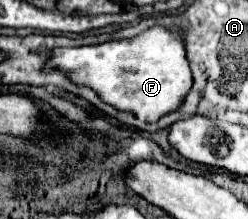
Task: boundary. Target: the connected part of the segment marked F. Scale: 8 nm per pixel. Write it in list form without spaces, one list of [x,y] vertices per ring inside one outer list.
[[[153,27],[133,39],[109,41],[89,47],[61,47],[45,69],[61,69],[75,83],[87,85],[109,105],[131,111],[143,121],[157,121],[177,109],[191,87],[191,71],[179,35],[165,27]]]

